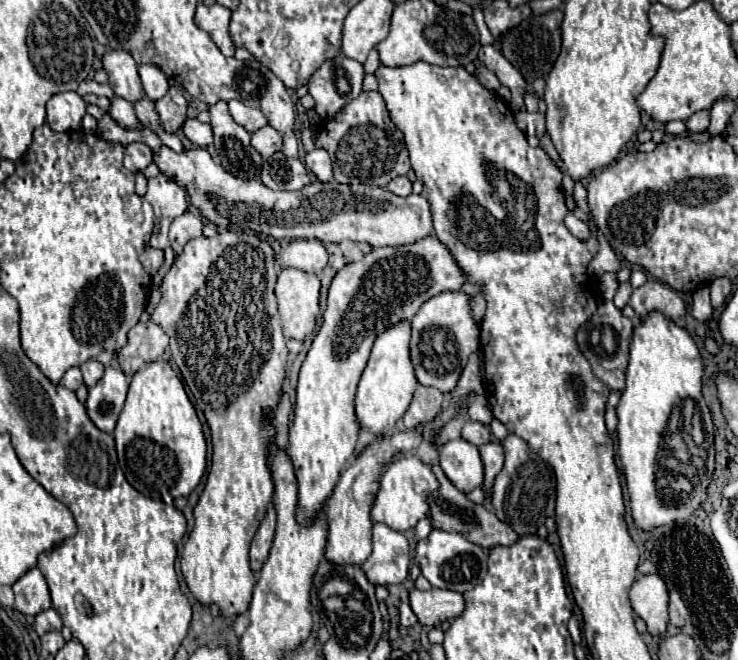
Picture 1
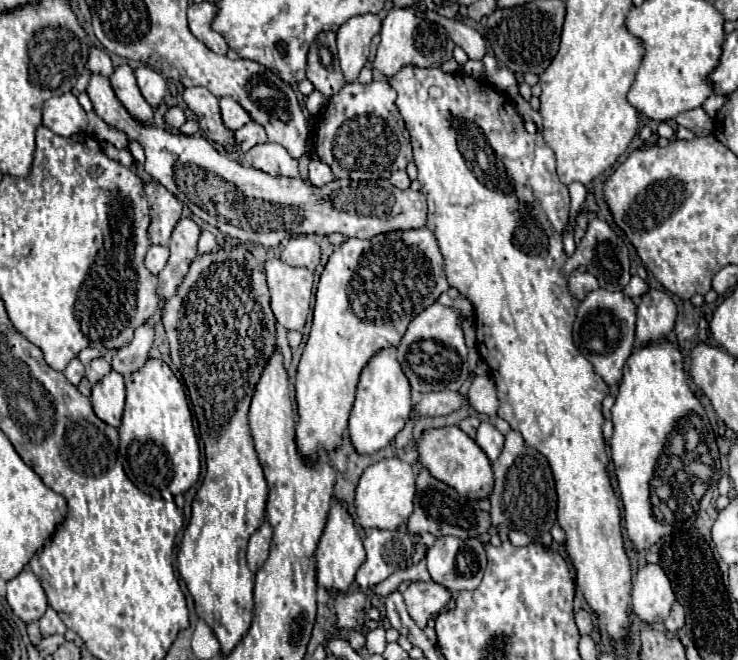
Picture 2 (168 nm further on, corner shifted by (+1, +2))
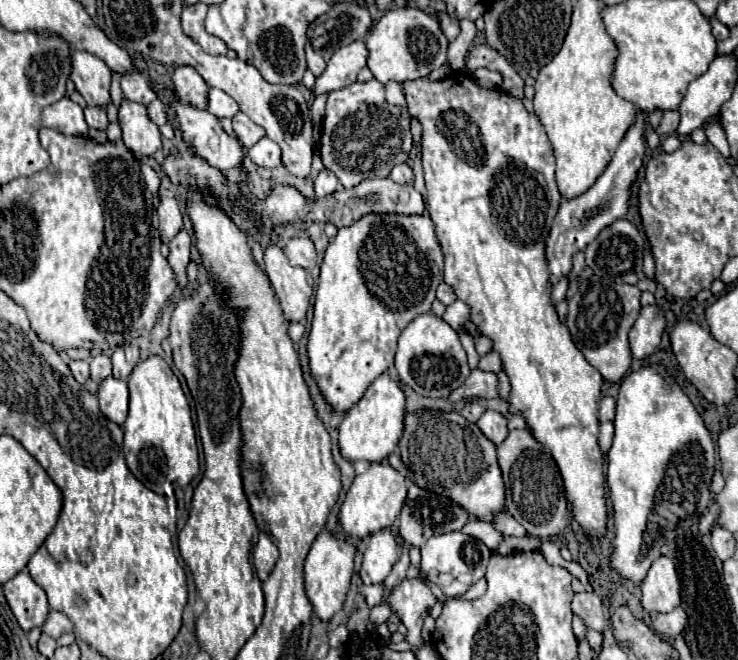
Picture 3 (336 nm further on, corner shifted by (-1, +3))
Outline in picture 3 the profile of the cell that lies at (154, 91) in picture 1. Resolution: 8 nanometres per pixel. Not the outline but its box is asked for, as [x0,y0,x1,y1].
[120,71,158,105]

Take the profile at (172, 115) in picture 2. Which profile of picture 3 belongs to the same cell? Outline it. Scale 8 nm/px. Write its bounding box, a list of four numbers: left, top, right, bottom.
[148,99,170,127]

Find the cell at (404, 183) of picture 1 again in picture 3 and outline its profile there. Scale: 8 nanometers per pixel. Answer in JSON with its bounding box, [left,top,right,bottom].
[390,163,414,185]

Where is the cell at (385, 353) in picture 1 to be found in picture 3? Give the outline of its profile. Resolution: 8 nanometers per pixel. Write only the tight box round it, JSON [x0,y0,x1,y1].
[340,373,406,461]

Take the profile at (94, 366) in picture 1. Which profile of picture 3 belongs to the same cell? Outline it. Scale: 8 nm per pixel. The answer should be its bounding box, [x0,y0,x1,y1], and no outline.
[90,353,112,383]

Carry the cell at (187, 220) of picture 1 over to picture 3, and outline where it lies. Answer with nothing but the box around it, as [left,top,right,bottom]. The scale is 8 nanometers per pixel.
[168,229,192,289]

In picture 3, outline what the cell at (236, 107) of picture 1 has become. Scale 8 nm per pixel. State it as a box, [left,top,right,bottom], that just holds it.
[208,89,240,119]

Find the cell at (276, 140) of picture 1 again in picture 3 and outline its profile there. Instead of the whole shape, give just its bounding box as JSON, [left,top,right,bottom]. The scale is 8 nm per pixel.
[232,113,266,149]

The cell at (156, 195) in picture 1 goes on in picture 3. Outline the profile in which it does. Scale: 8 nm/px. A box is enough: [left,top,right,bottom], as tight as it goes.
[158,197,182,243]

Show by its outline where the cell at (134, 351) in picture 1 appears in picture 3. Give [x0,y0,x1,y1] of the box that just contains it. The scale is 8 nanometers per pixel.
[112,345,140,379]

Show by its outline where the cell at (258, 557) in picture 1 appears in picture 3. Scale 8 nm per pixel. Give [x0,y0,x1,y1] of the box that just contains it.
[252,533,278,581]

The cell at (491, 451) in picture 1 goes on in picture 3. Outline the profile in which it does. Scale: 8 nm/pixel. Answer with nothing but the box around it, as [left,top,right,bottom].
[476,411,508,445]

